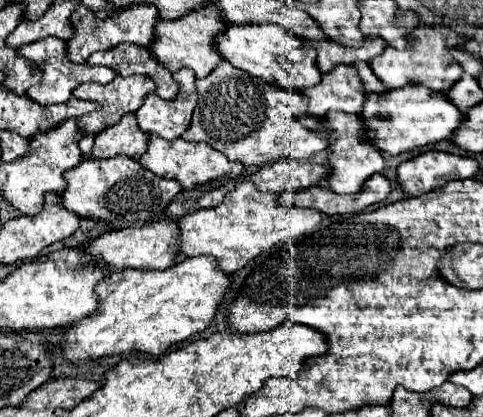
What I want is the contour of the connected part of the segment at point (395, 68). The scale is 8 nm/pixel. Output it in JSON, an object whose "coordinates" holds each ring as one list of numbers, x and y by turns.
{"coordinates":[[443,24,421,26,411,34,405,50,385,48,383,54,375,56,369,62,369,66,375,72,375,76,385,84,387,90,403,88,407,84,421,84,435,92,447,92,463,74,463,68,453,60,451,50,461,48,465,42,467,40,461,38,459,34,453,34,453,30,449,26,443,26]]}

